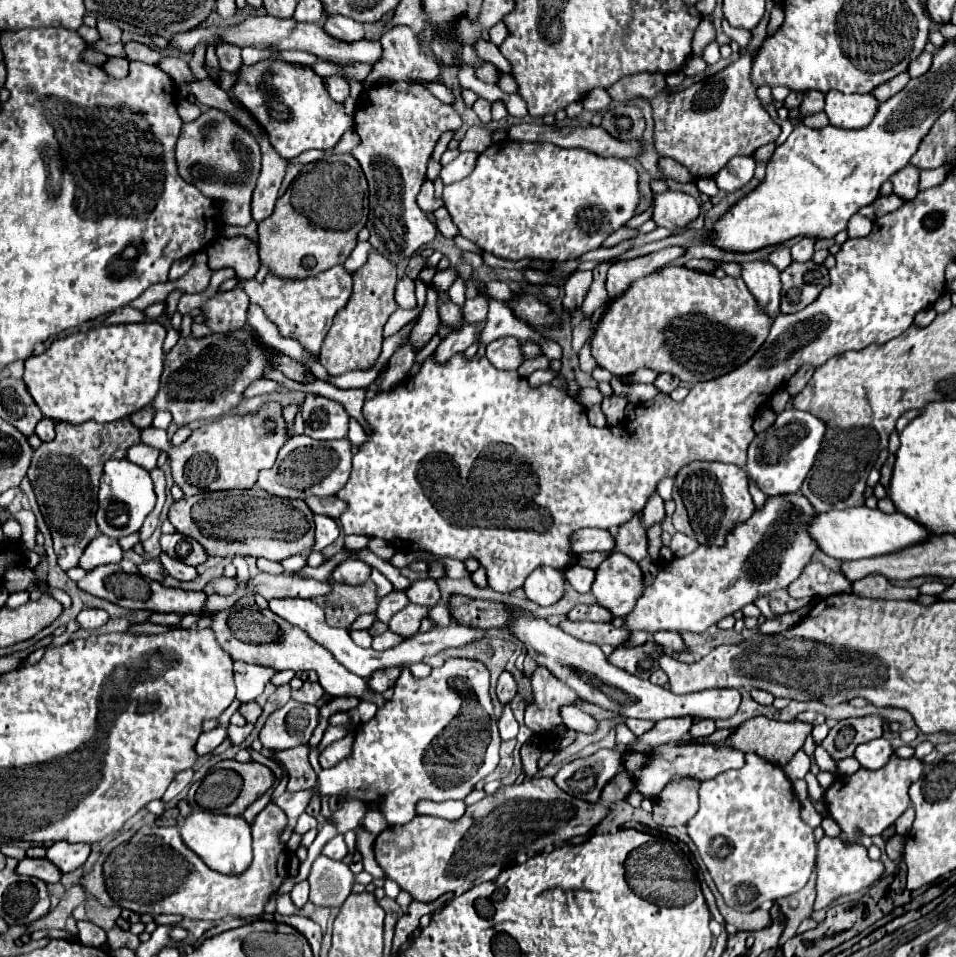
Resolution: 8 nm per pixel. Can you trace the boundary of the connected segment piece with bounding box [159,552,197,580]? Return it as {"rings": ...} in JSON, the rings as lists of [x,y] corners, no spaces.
{"rings":[[[161,552],[159,562],[167,570],[167,574],[173,576],[173,578],[177,578],[177,580],[193,580],[197,576],[197,570],[193,566],[187,566],[187,564],[175,560],[175,558],[169,558],[165,552]]]}

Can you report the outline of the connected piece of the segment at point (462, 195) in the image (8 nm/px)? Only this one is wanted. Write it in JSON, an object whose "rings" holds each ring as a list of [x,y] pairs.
{"rings":[[[507,140],[507,142],[491,144],[485,152],[481,152],[477,158],[475,170],[467,178],[463,178],[451,186],[445,186],[443,202],[445,202],[445,208],[449,210],[455,226],[459,228],[461,236],[469,238],[471,242],[475,242],[481,250],[485,250],[489,254],[495,254],[505,260],[539,258],[539,260],[549,260],[549,262],[565,262],[565,260],[575,260],[581,254],[599,248],[609,234],[613,234],[615,230],[619,230],[621,226],[625,226],[631,220],[631,216],[635,214],[637,202],[639,202],[637,170],[631,164],[623,162],[621,158],[603,158],[603,156],[595,156],[593,152],[587,152],[581,148],[559,148],[559,146],[551,146],[551,144],[539,144],[539,142],[529,144],[529,142],[509,142]]]}

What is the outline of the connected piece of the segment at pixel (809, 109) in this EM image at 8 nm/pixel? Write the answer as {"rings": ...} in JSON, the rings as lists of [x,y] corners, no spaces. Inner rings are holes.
{"rings":[[[805,92],[803,94],[803,102],[799,106],[799,120],[797,122],[791,122],[791,124],[793,126],[799,126],[805,116],[815,114],[815,112],[821,112],[823,106],[825,106],[825,94],[823,92]]]}

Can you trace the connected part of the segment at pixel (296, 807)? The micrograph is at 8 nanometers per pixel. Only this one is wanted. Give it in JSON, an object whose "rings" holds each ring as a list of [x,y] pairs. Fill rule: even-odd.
{"rings":[[[301,790],[301,792],[283,792],[279,798],[273,798],[273,802],[277,806],[281,806],[285,810],[287,818],[289,818],[289,824],[287,824],[283,836],[281,836],[283,842],[289,840],[289,836],[291,836],[291,832],[295,828],[297,818],[307,810],[307,806],[311,802],[311,794],[313,794],[313,790]]]}

